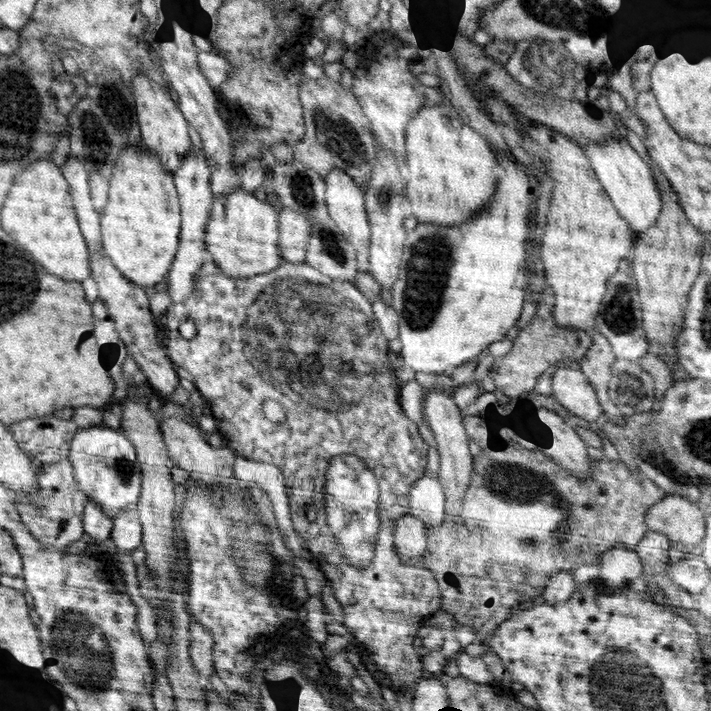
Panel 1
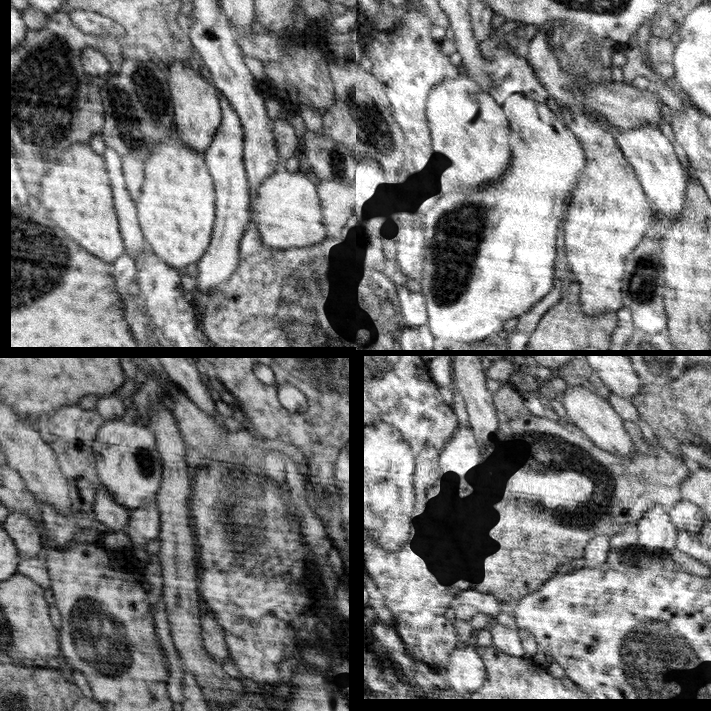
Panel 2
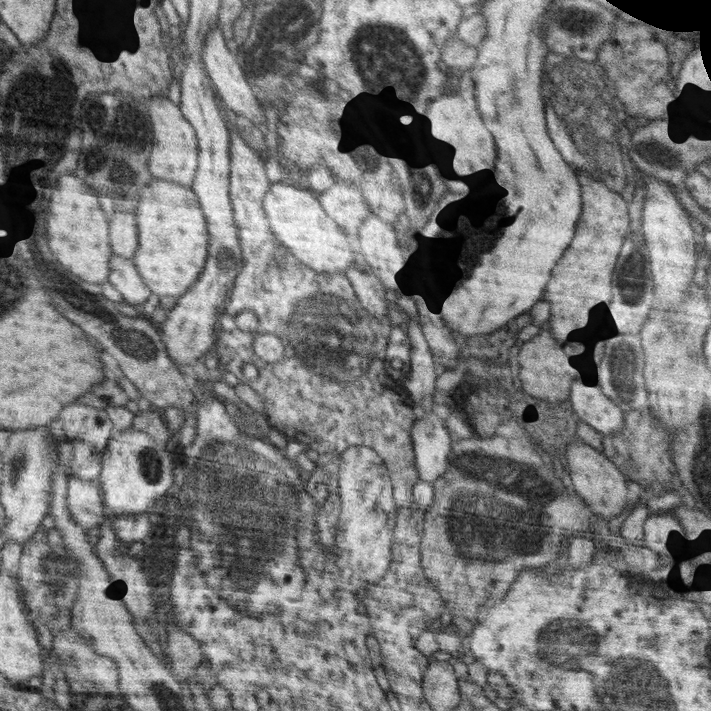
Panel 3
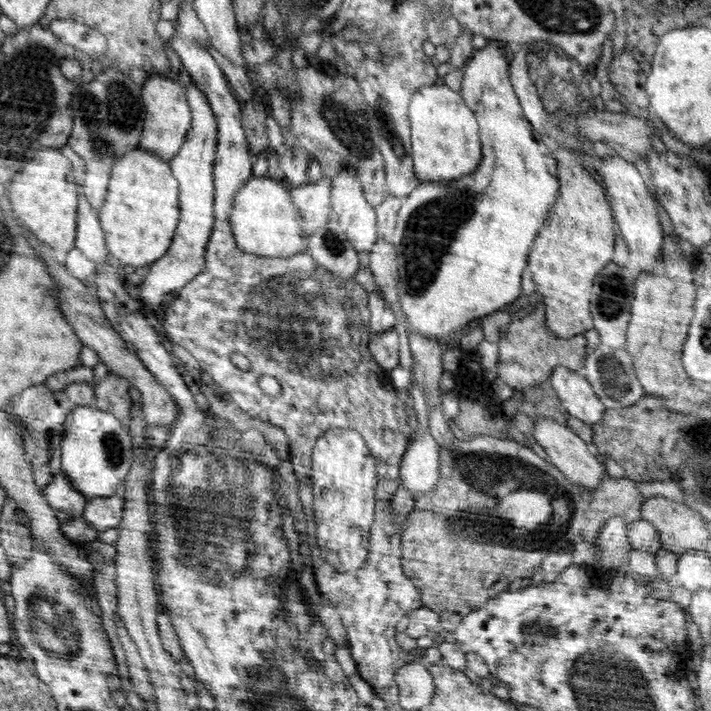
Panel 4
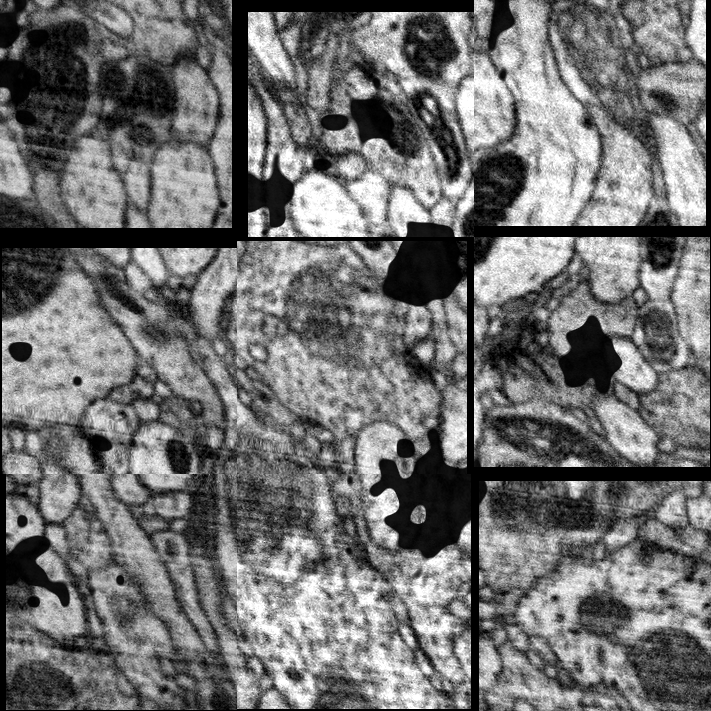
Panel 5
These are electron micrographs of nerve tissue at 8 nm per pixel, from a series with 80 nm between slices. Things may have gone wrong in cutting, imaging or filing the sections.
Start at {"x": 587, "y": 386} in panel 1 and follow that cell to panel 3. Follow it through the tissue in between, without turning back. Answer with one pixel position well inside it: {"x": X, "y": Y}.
{"x": 593, "y": 408}

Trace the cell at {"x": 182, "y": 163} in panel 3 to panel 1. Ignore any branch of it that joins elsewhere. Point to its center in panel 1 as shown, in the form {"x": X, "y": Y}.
{"x": 165, "y": 130}

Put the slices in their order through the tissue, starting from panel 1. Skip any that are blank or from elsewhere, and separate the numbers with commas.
1, 2, 4, 5, 3

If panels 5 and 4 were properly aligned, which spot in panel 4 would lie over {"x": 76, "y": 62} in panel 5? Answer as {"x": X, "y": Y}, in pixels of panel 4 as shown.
{"x": 48, "y": 84}

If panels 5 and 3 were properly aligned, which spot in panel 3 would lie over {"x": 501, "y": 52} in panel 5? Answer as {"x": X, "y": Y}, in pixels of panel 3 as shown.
{"x": 485, "y": 100}

